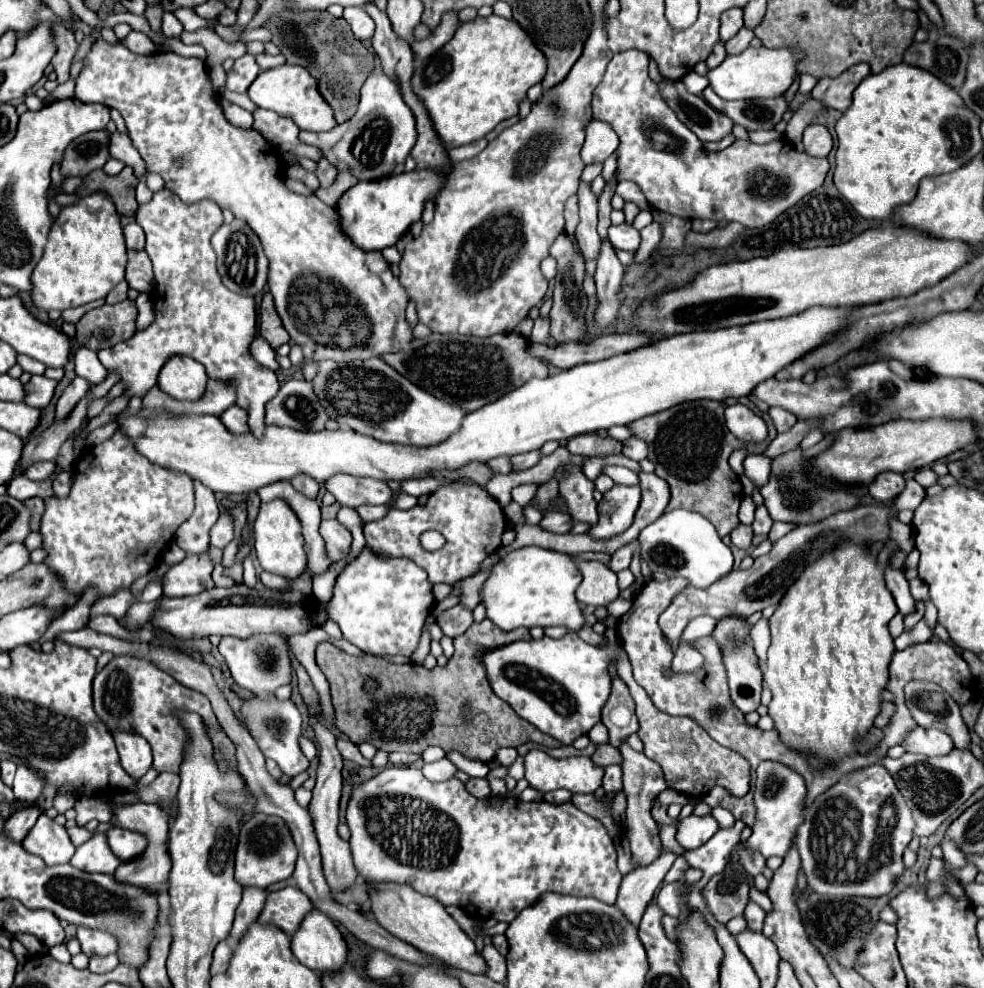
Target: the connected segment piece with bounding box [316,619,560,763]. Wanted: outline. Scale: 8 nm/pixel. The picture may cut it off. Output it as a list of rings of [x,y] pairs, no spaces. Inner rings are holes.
[[[484,619],[482,623],[474,623],[464,635],[460,635],[458,639],[454,639],[454,657],[448,661],[446,667],[434,667],[432,671],[424,669],[422,665],[416,663],[390,663],[378,657],[368,657],[368,655],[348,655],[342,649],[338,649],[336,645],[322,641],[316,647],[316,663],[322,669],[322,673],[326,675],[326,679],[330,681],[332,687],[332,701],[334,707],[338,711],[338,719],[336,719],[336,727],[352,741],[352,743],[372,743],[376,749],[384,749],[388,753],[392,751],[408,751],[408,753],[422,753],[426,747],[430,745],[438,745],[444,751],[460,751],[464,757],[468,759],[476,759],[482,763],[488,763],[494,759],[496,751],[500,747],[518,747],[524,745],[528,741],[546,745],[546,747],[560,747],[560,743],[554,737],[548,737],[546,733],[538,731],[534,725],[526,723],[524,719],[518,719],[518,715],[514,715],[514,711],[494,695],[488,679],[486,679],[486,669],[484,663],[480,659],[480,655],[484,651],[490,651],[494,647],[502,647],[508,645],[512,641],[530,641],[530,633],[528,629],[518,629],[518,631],[508,631],[504,633],[502,629],[494,627],[494,623],[490,623],[488,619]],[[374,677],[382,683],[382,689],[378,695],[366,695],[362,691],[362,683]],[[350,699],[350,703],[346,705],[344,701]]]

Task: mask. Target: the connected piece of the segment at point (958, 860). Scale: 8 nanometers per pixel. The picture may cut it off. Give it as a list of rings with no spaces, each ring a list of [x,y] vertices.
[[[944,841],[940,847],[942,847],[942,851],[944,851],[944,861],[946,861],[950,867],[954,867],[954,869],[962,869],[962,865],[966,865],[966,857],[964,857],[964,853],[962,853],[954,843]]]

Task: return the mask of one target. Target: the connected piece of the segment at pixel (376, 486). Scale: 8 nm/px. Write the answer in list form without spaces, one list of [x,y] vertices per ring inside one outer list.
[[[334,475],[326,481],[326,489],[336,497],[340,505],[360,507],[360,505],[388,505],[392,499],[392,489],[388,483],[376,479],[354,479],[348,475]]]

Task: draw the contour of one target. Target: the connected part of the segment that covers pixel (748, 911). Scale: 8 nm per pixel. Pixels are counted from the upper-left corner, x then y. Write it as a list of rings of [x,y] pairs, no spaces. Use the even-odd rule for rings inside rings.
[[[750,901],[750,903],[746,905],[746,909],[744,909],[744,917],[746,917],[746,921],[748,921],[748,929],[752,929],[752,931],[762,931],[762,925],[764,925],[764,919],[766,919],[766,911],[764,911],[758,903]]]

